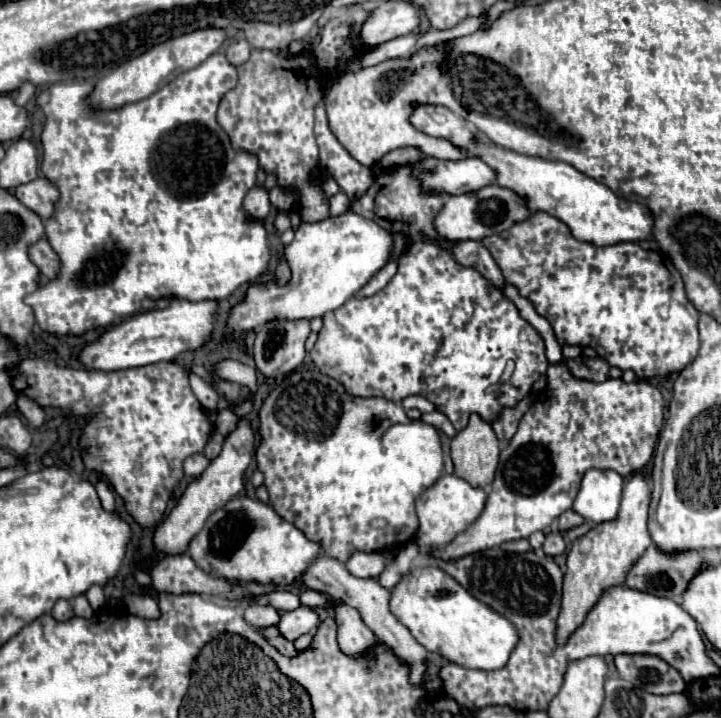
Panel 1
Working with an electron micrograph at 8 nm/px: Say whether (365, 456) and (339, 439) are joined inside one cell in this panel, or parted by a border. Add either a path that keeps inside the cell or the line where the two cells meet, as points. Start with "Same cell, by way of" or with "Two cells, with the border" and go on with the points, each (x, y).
Same cell, by way of (365, 460), (348, 461)

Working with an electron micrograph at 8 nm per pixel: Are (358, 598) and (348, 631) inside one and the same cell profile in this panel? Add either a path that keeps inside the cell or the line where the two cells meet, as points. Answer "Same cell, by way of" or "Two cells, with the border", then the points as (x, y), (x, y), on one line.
Two cells, with the border (332, 601), (339, 601), (356, 608), (363, 622), (375, 633), (379, 642)

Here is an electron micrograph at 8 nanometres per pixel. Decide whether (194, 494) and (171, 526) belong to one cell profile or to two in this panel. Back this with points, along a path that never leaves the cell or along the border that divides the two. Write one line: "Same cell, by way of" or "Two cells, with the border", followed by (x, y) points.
Same cell, by way of (186, 513)

